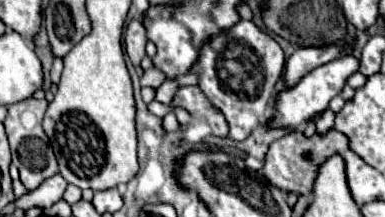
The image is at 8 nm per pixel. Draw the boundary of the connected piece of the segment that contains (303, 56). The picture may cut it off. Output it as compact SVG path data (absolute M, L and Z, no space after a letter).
M335 43L333 47L299 47L285 65L285 85L291 87L295 85L303 75L307 75L311 69L325 65L333 59L337 59L343 51L347 51L349 45L343 43Z

